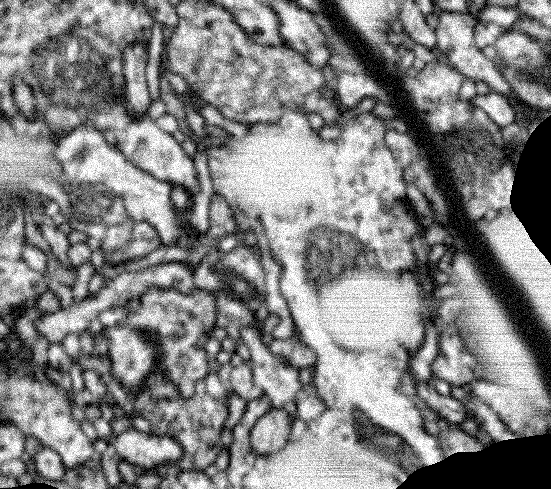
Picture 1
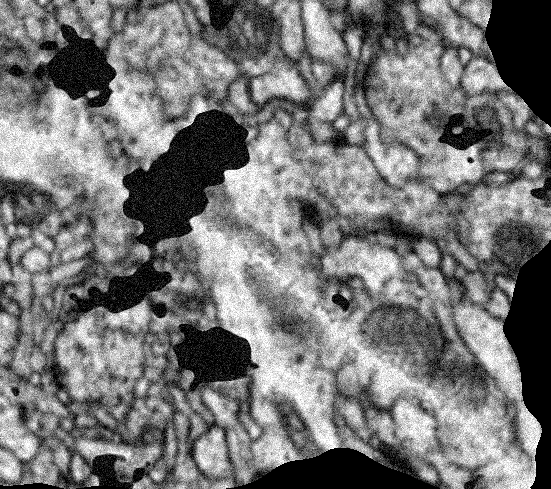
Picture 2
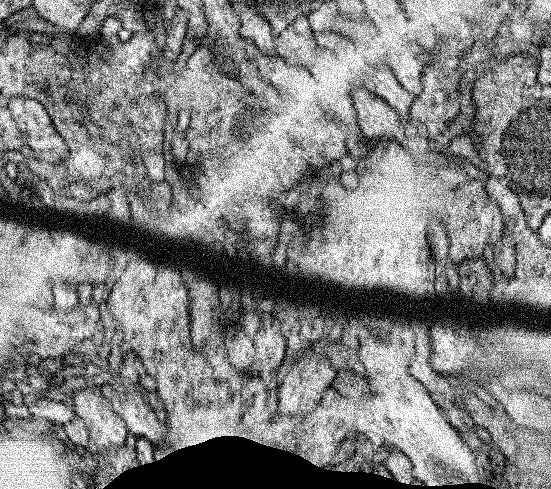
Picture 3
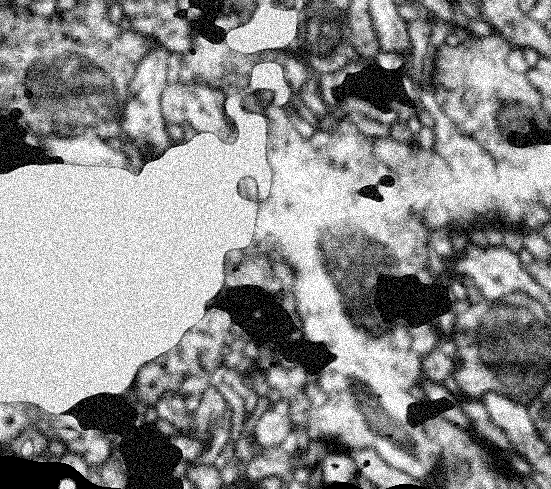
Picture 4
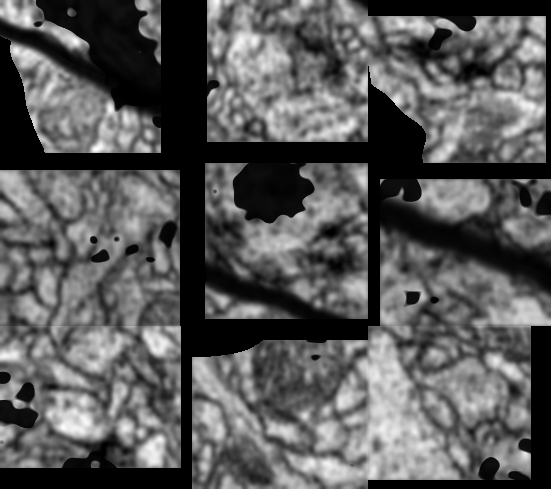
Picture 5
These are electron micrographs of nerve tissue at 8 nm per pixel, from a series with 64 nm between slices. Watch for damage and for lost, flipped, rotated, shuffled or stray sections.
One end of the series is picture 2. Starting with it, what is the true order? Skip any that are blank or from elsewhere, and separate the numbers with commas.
2, 4, 1, 3, 5

